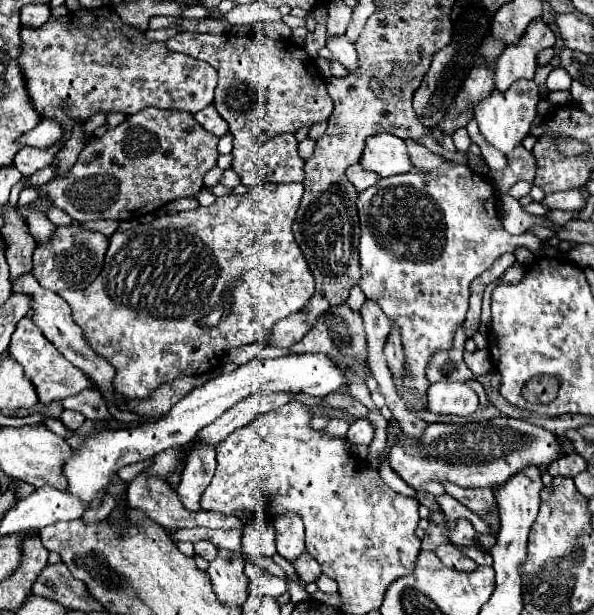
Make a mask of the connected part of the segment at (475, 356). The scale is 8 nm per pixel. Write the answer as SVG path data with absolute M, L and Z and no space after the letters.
M477 349L475 353L465 353L465 363L467 367L475 373L475 375L485 375L487 371L493 369L493 363L491 363L491 355L487 349Z

